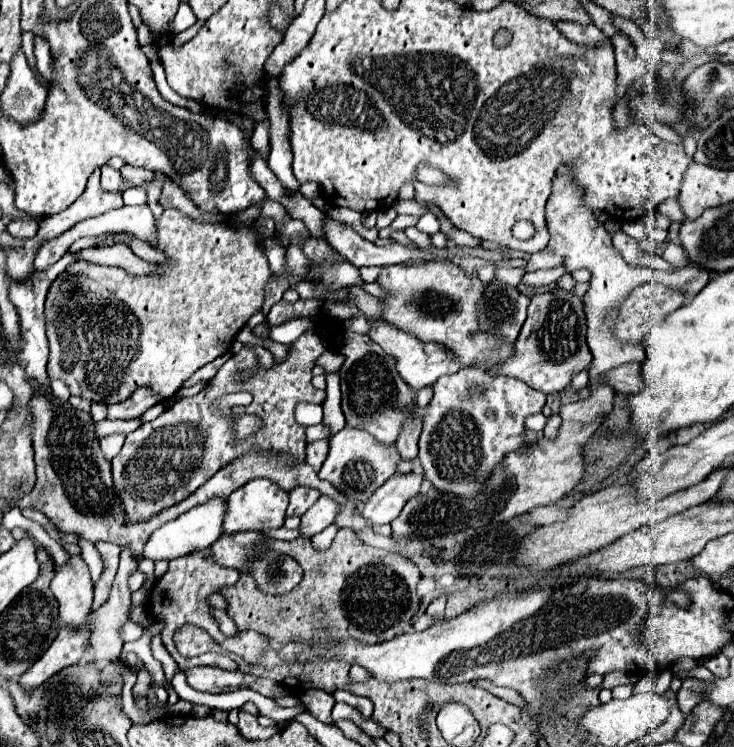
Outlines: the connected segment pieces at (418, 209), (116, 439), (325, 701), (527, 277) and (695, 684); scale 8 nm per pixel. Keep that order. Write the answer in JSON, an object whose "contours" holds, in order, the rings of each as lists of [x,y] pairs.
{"contours":[[[[398,200],[397,204],[395,205],[395,209],[398,214],[408,214],[421,217],[426,214],[428,211],[431,210],[426,209],[416,203],[415,201],[407,201],[407,200]]],[[[112,434],[112,436],[106,436],[100,440],[100,450],[104,454],[104,458],[110,462],[122,448],[124,444],[124,436],[122,434]]],[[[312,689],[303,692],[299,697],[314,717],[324,723],[334,724],[331,719],[331,711],[335,700],[331,694],[320,689]]],[[[559,266],[554,269],[536,270],[534,272],[526,273],[522,278],[522,282],[532,287],[539,287],[541,285],[555,283],[566,273],[567,270],[564,266]]],[[[682,678],[682,686],[678,690],[678,706],[684,714],[690,714],[698,700],[706,700],[706,696],[712,692],[714,684],[704,682],[698,678]]]]}

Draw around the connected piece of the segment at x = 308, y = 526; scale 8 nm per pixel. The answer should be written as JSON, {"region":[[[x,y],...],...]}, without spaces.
{"region":[[[322,496],[304,516],[302,516],[302,536],[312,538],[314,534],[322,532],[324,528],[328,528],[330,524],[334,524],[336,516],[340,514],[342,506],[336,500],[330,500],[330,496]]]}

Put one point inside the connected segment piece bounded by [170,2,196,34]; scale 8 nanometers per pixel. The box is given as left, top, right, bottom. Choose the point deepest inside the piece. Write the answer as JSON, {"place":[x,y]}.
{"place":[184,19]}

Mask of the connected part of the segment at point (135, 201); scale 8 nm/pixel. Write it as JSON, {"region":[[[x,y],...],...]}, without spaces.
{"region":[[[133,187],[122,194],[126,206],[147,204],[147,195],[143,187]]]}

